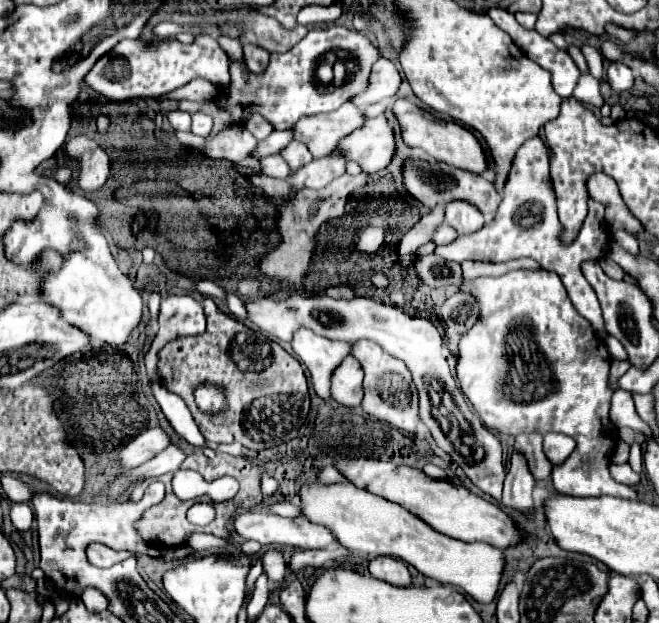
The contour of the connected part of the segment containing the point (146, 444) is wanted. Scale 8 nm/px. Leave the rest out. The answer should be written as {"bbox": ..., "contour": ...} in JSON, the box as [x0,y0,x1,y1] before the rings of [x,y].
{"bbox":[119,426,171,468],"contour":[[[157,426],[157,428],[147,428],[139,432],[133,440],[125,444],[125,448],[119,452],[119,462],[127,468],[135,468],[163,452],[171,444],[169,434]]]}

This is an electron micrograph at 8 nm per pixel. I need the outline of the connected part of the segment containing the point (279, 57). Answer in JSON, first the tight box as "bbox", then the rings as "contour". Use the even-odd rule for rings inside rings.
{"bbox":[215,26,381,130],"contour":[[[327,26],[327,28],[313,28],[309,34],[289,52],[283,54],[271,54],[267,72],[261,76],[255,76],[251,72],[243,72],[237,62],[231,62],[231,86],[221,90],[221,94],[215,98],[221,108],[225,108],[237,124],[243,124],[251,114],[265,116],[275,130],[289,130],[301,116],[315,116],[315,114],[327,114],[337,110],[341,104],[351,100],[353,96],[361,94],[363,88],[369,84],[371,66],[381,58],[381,52],[377,46],[371,44],[371,40],[347,26]],[[331,50],[345,50],[357,60],[355,74],[345,80],[341,88],[335,88],[333,84],[321,86],[321,82],[315,76],[317,64],[325,52]]]}

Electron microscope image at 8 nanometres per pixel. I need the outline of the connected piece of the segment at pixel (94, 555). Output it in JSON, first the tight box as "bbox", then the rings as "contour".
{"bbox":[87,544,133,568],"contour":[[[89,544],[89,554],[87,554],[87,560],[93,564],[93,566],[99,566],[99,568],[109,568],[125,558],[131,558],[133,552],[127,552],[127,550],[113,550],[105,544]]]}

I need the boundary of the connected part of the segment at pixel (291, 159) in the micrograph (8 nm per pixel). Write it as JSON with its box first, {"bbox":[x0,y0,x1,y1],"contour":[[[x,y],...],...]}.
{"bbox":[281,142,311,170],"contour":[[[291,142],[291,144],[281,152],[281,156],[287,160],[287,164],[289,164],[293,170],[297,170],[297,168],[305,166],[307,162],[311,162],[311,152],[309,152],[307,146],[301,144],[301,142]]]}

